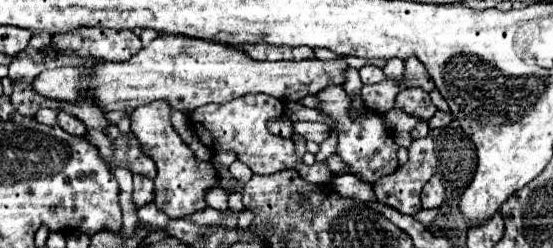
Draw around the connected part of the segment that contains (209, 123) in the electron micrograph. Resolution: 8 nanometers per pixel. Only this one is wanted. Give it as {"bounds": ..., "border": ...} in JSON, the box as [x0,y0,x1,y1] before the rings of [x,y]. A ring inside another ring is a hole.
{"bounds":[190,93,299,175],"border":[[[262,93],[238,97],[224,105],[214,105],[214,103],[204,105],[190,113],[192,125],[194,125],[200,141],[210,151],[234,151],[238,155],[238,161],[246,163],[258,175],[284,171],[284,169],[296,167],[299,163],[298,158],[294,157],[294,143],[290,139],[272,135],[268,131],[268,117],[282,117],[282,115],[284,115],[284,103],[278,101],[276,97],[262,95]],[[200,115],[202,115],[202,119],[198,121]],[[206,141],[212,141],[212,143],[206,143]]]}

